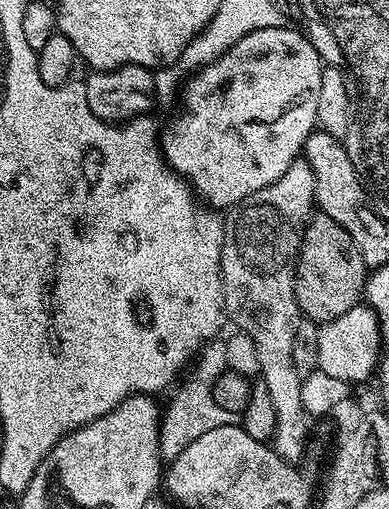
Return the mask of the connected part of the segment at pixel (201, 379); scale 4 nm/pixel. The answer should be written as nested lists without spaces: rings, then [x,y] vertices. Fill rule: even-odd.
[[[219,339],[212,340],[203,346],[194,362],[195,370],[183,381],[183,386],[176,391],[168,403],[167,409],[162,410],[161,420],[159,422],[159,455],[164,462],[170,463],[193,443],[205,431],[213,431],[213,427],[225,427],[226,425],[240,424],[240,414],[233,411],[225,411],[214,402],[211,394],[211,388],[214,385],[216,377],[224,373],[223,363],[223,341]],[[199,361],[199,362],[198,362]],[[196,364],[196,365],[195,365]]]

